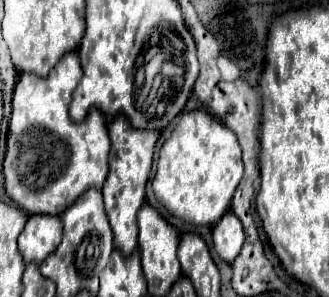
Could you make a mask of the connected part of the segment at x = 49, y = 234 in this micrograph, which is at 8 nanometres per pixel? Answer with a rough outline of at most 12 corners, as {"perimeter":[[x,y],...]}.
{"perimeter":[[30,216],[18,238],[24,262],[56,250],[58,216]]}

